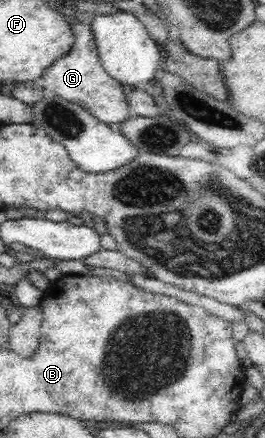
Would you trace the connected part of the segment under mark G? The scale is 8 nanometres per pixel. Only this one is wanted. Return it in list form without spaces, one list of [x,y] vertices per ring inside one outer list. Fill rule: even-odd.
[[[84,18],[73,20],[72,31],[73,46],[65,55],[46,68],[42,76],[44,78],[43,88],[51,96],[57,95],[70,103],[78,104],[98,121],[117,127],[130,118],[123,88],[118,81],[106,73],[105,68],[102,68],[91,25],[84,22]]]

